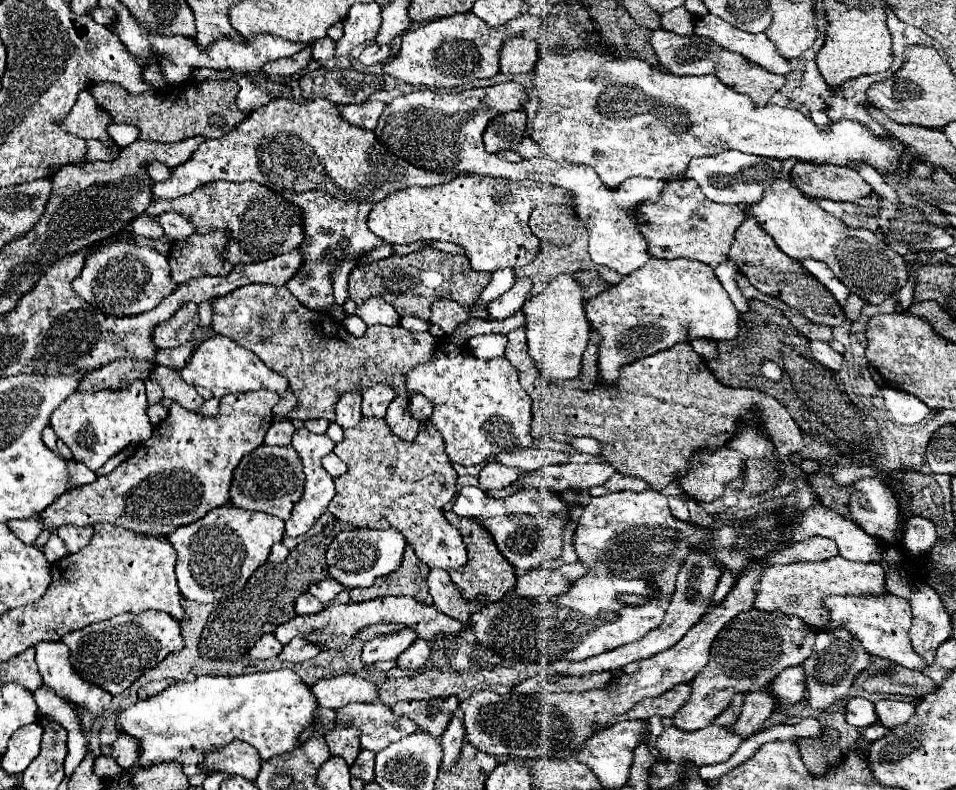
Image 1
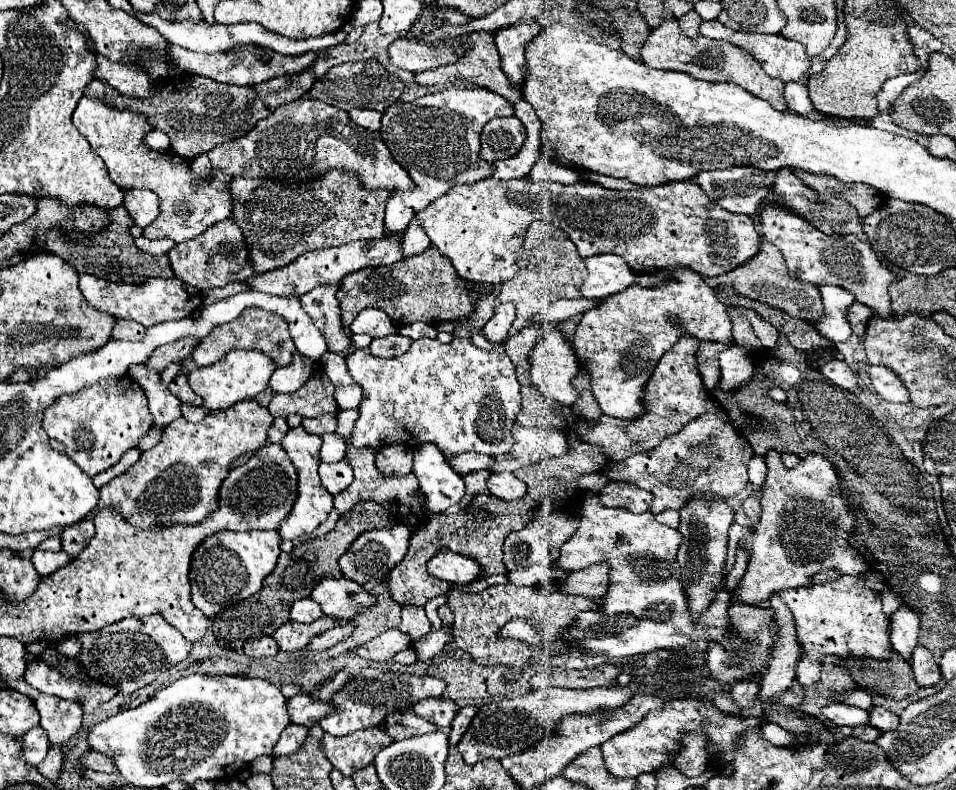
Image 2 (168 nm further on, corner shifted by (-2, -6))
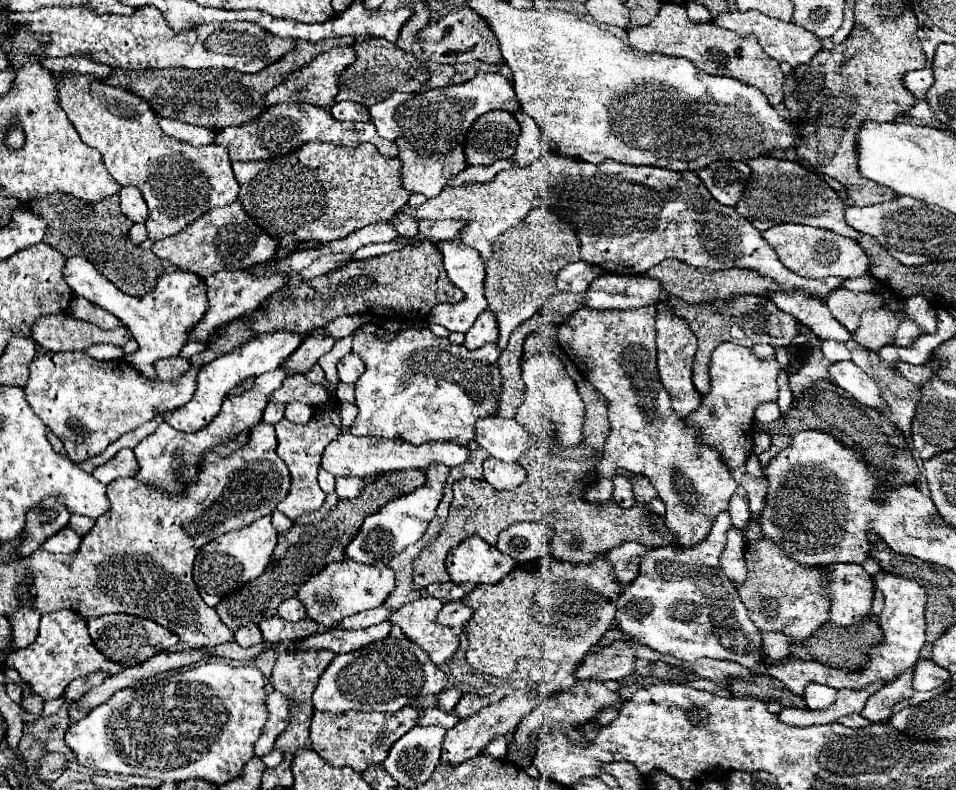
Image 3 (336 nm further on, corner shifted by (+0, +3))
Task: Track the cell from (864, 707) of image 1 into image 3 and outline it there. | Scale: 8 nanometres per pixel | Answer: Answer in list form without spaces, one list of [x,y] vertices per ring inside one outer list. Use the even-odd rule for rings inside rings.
[[[812,683],[804,689],[804,701],[806,701],[806,707],[808,709],[824,709],[824,707],[830,707],[836,699],[836,689],[828,687],[828,685],[818,685],[818,683]]]

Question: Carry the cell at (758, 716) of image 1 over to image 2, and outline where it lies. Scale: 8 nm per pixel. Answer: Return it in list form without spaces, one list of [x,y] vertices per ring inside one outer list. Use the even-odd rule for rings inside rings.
[[[772,594],[770,596],[770,606],[776,612],[774,616],[774,628],[776,628],[776,644],[772,652],[772,660],[768,666],[768,672],[760,680],[760,702],[770,704],[774,702],[774,696],[780,692],[786,692],[792,686],[794,680],[794,666],[798,662],[798,656],[802,652],[798,640],[796,640],[796,630],[794,630],[794,618],[786,604]]]

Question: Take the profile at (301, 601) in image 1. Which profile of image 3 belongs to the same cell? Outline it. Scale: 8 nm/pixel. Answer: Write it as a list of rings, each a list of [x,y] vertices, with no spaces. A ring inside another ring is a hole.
[[[292,597],[278,607],[276,615],[286,619],[286,621],[300,621],[306,617],[306,609],[304,609],[304,605],[300,605],[300,601],[296,597]]]

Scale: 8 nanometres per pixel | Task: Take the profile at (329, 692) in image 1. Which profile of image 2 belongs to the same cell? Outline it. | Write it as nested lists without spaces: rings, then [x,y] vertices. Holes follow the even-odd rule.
[[[298,694],[288,700],[288,710],[290,710],[290,722],[294,724],[304,724],[304,726],[314,726],[320,722],[330,710],[336,710],[336,706],[328,700],[318,700],[310,694]]]

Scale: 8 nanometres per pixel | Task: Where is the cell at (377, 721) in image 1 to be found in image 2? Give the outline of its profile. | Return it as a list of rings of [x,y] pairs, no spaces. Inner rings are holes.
[[[414,712],[390,714],[390,718],[384,718],[380,722],[380,726],[386,728],[386,732],[390,734],[390,738],[394,742],[406,740],[406,738],[412,738],[412,736],[420,736],[420,734],[428,734],[428,732],[436,730],[436,726],[430,726],[430,722],[426,722],[424,718],[418,718]]]

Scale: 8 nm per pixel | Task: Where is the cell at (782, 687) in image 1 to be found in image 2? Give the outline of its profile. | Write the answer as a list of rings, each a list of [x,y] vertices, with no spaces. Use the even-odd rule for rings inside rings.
[[[844,576],[830,584],[814,584],[802,588],[790,588],[778,592],[782,602],[790,608],[794,622],[796,622],[796,636],[802,646],[802,654],[796,666],[796,682],[800,686],[814,686],[820,680],[820,666],[822,658],[826,656],[840,656],[840,658],[890,658],[894,648],[890,646],[890,616],[882,612],[882,598],[878,592],[870,590],[862,578],[858,576]]]

